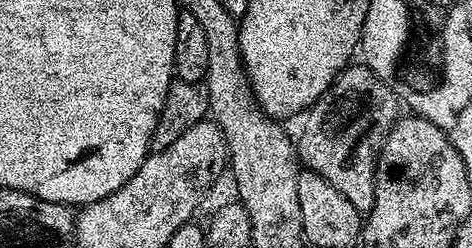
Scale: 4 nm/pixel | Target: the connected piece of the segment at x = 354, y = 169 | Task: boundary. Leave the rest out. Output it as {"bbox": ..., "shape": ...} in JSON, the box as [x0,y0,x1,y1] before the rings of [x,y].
{"bbox":[298,64,401,212],"shape":[[[363,64],[349,65],[303,119],[300,138],[298,134],[301,163],[322,176],[326,184],[338,188],[354,208],[361,212],[371,210],[376,187],[376,159],[401,113],[399,105],[398,95],[373,70]]]}

